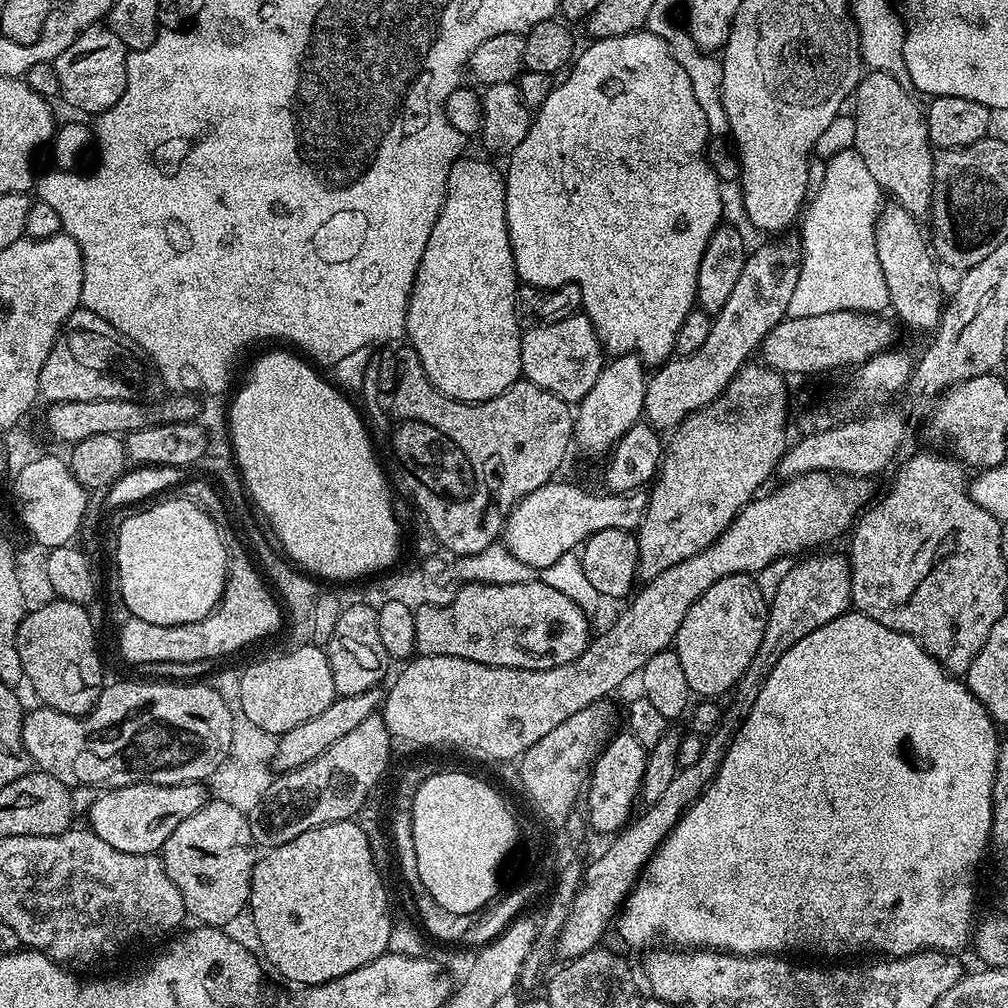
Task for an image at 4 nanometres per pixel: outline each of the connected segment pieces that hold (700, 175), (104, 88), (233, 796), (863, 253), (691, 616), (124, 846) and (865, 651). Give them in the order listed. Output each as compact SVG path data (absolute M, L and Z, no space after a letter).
M639 30L625 36L610 37L605 40L593 39L584 53L575 57L568 77L553 87L550 98L535 109L532 125L528 127L526 138L507 157L508 172L504 176L506 194L506 222L508 237L514 254L516 275L525 285L553 290L563 284L576 284L580 300L584 303L582 312L593 324L603 351L613 357L635 354L648 366L659 366L673 355L676 347L678 326L682 326L686 314L694 310L696 287L698 286L698 266L702 266L702 254L710 242L710 234L722 223L720 216L724 204L720 201L722 182L708 165L708 132L706 117L694 98L689 75L674 60L666 41L652 32Z
M108 26L87 28L73 44L62 50L62 54L54 62L58 70L60 96L68 99L76 108L84 112L99 114L105 112L118 98L122 98L122 90L126 90L126 58L129 50Z
M237 713L232 720L231 744L222 765L218 766L208 786L213 799L226 802L242 813L249 812L272 784L274 774L271 770L271 760L276 749L277 739L266 730L261 730L244 713Z
M847 114L836 116L830 125L826 126L826 131L818 138L815 143L813 153L822 158L831 158L828 165L824 168L824 177L820 180L820 189L811 193L810 199L807 201L806 207L802 212L802 223L798 228L798 235L801 239L800 250L800 273L798 274L798 286L794 286L794 294L790 298L790 306L788 307L788 316L794 318L814 318L814 314L830 314L838 310L850 310L851 312L871 312L873 314L883 313L889 307L888 291L886 290L886 278L882 274L882 266L878 264L878 250L876 249L876 220L880 216L882 207L882 189L878 186L878 182L874 182L874 177L870 175L870 170L866 170L866 162L862 161L861 155L854 149L857 136L857 126L855 119Z
M751 575L724 576L686 610L674 641L690 690L700 698L731 693L762 643L769 601Z
M203 783L194 784L131 784L121 788L108 788L88 808L87 827L102 842L122 850L126 854L156 854L163 849L166 838L190 814L194 814L206 802Z
M849 610L849 611L846 611L846 612L844 612L844 613L842 613L842 614L841 614L841 616L839 616L839 617L838 617L838 618L834 618L834 619L833 619L833 620L831 620L831 621L830 621L830 622L826 622L826 626L818 626L818 630L814 630L814 631L813 631L813 632L811 632L811 633L810 633L810 634L808 634L808 635L806 635L806 638L802 638L802 640L801 640L801 641L800 641L800 642L796 642L796 643L794 643L794 646L790 646L790 648L789 648L789 649L788 649L788 650L786 650L786 652L785 652L785 653L784 653L784 654L782 654L782 658L780 658L780 659L779 659L779 660L778 660L778 662L777 662L777 665L776 665L776 666L774 666L774 668L773 668L773 669L772 669L772 670L770 670L770 674L769 674L769 676L768 676L768 677L766 677L766 678L765 678L765 682L764 682L764 684L763 684L763 686L762 686L762 687L760 687L760 689L759 689L759 690L758 690L758 698L757 698L757 699L756 699L756 701L755 701L755 702L754 702L754 706L753 706L753 707L752 707L752 709L751 709L751 710L750 710L750 714L749 714L749 715L748 715L748 717L747 717L747 718L745 718L745 720L744 720L744 722L743 722L743 724L741 724L741 725L740 725L740 727L739 727L739 728L737 728L737 730L736 730L736 736L735 736L735 737L734 737L734 738L733 738L733 739L732 739L732 744L731 744L731 746L730 746L730 747L728 747L728 753L727 753L727 754L726 754L726 758L725 758L725 759L724 759L724 761L723 761L723 762L722 762L722 766L721 766L721 767L720 767L720 769L719 769L719 770L718 770L718 774L717 774L717 775L716 775L716 777L714 777L714 779L712 779L712 781L711 781L711 782L710 782L710 786L709 786L709 787L708 787L708 788L707 788L707 790L706 790L706 791L705 791L705 792L703 792L703 794L702 794L702 795L701 795L701 796L700 796L700 797L698 797L698 799L697 799L697 800L695 800L695 802L694 802L694 803L693 803L693 804L692 804L692 805L690 805L690 806L689 806L689 807L688 807L688 808L687 808L687 810L685 810L685 812L684 812L684 816L683 816L683 818L681 818L681 820L680 820L680 821L679 821L679 822L678 822L678 823L676 823L676 825L675 825L675 826L674 826L674 830L673 830L673 831L672 831L672 833L671 833L671 834L670 834L670 835L669 835L669 836L667 836L667 837L666 837L666 839L664 839L664 841L663 841L663 842L662 842L662 846L661 846L661 847L660 847L660 849L659 849L659 850L658 850L658 851L657 851L657 852L656 852L656 853L655 853L655 854L653 854L653 856L652 856L652 860L651 860L651 861L650 861L650 863L649 863L649 864L648 864L648 867L647 867L647 869L646 869L646 870L645 870L645 872L644 872L644 873L642 873L642 874L641 874L641 875L640 875L640 879L639 879L639 880L637 880L637 881L636 881L636 887L635 887L635 888L633 888L633 889L632 889L632 893L631 893L631 894L630 894L630 895L629 895L629 896L628 896L628 898L627 898L627 900L625 900L625 902L624 902L624 906L623 906L623 908L621 908L621 909L620 909L620 911L619 911L619 913L618 913L618 928L619 928L619 924L620 924L620 936L621 936L621 938L622 938L622 939L624 939L624 940L625 940L625 942L626 942L626 943L628 943L628 944L629 944L629 946L630 946L630 947L632 947L632 948L644 948L644 947L645 947L645 948L644 948L644 949L647 949L647 948L648 948L648 947L649 947L649 946L652 946L652 945L655 945L655 944L656 944L656 943L657 943L657 942L663 942L663 943L664 943L664 944L665 944L665 945L668 945L668 946L675 946L675 947L676 947L676 948L677 948L677 949L680 949L680 950L700 950L700 949L703 949L703 948L705 948L705 949L708 949L708 950L715 950L715 951L717 951L717 952L727 952L727 953L729 953L729 954L731 954L731 955L733 955L733 956L759 956L759 955L761 955L761 954L792 954L792 953L788 953L788 952L808 952L808 951L812 951L812 952L817 952L817 954L818 954L818 955L820 955L820 956L836 956L836 955L838 955L838 954L839 954L839 952L880 952L880 953L876 953L876 954L883 954L883 955L884 955L884 956L885 956L885 957L888 957L888 958L895 958L895 957L898 957L898 956L910 956L910 955L912 955L912 953L913 953L913 952L923 952L923 951L925 951L925 950L935 950L935 951L937 951L937 952L947 952L947 953L949 953L949 954L956 954L956 953L959 953L959 951L958 951L958 950L959 950L959 948L964 948L964 947L966 947L966 946L967 946L967 944L968 944L968 947L969 947L969 944L970 944L970 937L971 937L971 936L972 936L972 935L973 935L973 932L974 932L974 921L975 921L975 920L976 920L976 919L977 919L977 916L978 916L978 911L977 911L977 912L976 912L976 888L975 888L975 884L976 884L976 867L978 867L978 866L979 866L979 864L980 864L980 859L982 859L982 858L983 858L983 856L984 856L984 859L985 859L985 856L986 856L986 853L987 853L987 852L988 852L988 851L989 851L989 848L990 848L990 841L991 841L991 839L992 839L992 810L993 810L993 807L994 807L994 801L993 801L993 799L992 799L992 792L993 792L993 790L994 790L994 782L995 782L995 781L996 781L996 759L997 759L997 758L998 758L998 750L999 750L999 749L1000 749L1000 740L999 740L999 739L998 739L998 735L997 735L997 736L996 736L996 731L998 731L998 725L997 725L997 723L996 723L996 721L995 721L995 720L993 720L993 719L992 719L992 716L991 716L991 715L990 715L990 713L988 713L988 712L987 712L987 711L986 711L986 709L984 709L984 707L983 707L983 706L982 706L982 702L978 702L978 698L974 698L974 694L973 694L973 693L972 693L972 691L970 691L970 690L969 690L969 689L968 689L968 685L967 685L967 683L965 683L965 681L964 681L964 680L963 680L963 679L960 679L960 678L957 678L957 677L955 677L955 676L953 676L953 675L951 675L951 674L949 674L949 672L947 672L947 671L946 671L946 669L945 669L945 668L944 668L944 667L942 667L942 665L940 665L940 664L939 664L939 662L938 662L938 661L936 661L936 660L935 660L935 659L934 659L934 657L933 657L933 656L931 656L931 654L929 654L929 653L928 653L928 651L927 651L927 650L925 650L925 649L924 649L924 647L922 647L922 646L921 646L921 644L919 644L919 642L918 642L918 641L917 641L917 640L916 640L916 639L914 639L914 637L913 637L913 636L907 636L907 635L906 635L906 634L902 634L902 633L901 633L901 632L895 632L895 631L894 631L894 630L890 630L890 629L889 629L889 628L887 628L887 627L886 627L886 626L882 626L882 622L874 622L874 618L866 618L866 617L865 617L865 616L864 616L864 615L863 615L863 614L861 614L861 612L857 612L857 611L855 611L855 610Z

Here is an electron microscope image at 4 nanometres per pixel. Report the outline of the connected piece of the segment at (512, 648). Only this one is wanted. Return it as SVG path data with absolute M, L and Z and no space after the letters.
M542 578L512 585L461 583L456 597L448 605L424 605L415 609L415 614L414 642L421 656L466 658L470 662L499 668L554 670L554 666L566 666L566 662L574 662L574 658L581 656L590 643L589 613L566 598L562 590L546 586Z

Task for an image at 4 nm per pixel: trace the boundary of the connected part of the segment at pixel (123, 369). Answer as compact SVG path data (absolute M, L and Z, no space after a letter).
M87 310L73 312L40 375L40 396L53 404L95 400L156 402L165 392L164 380L146 350L110 326L110 322Z

